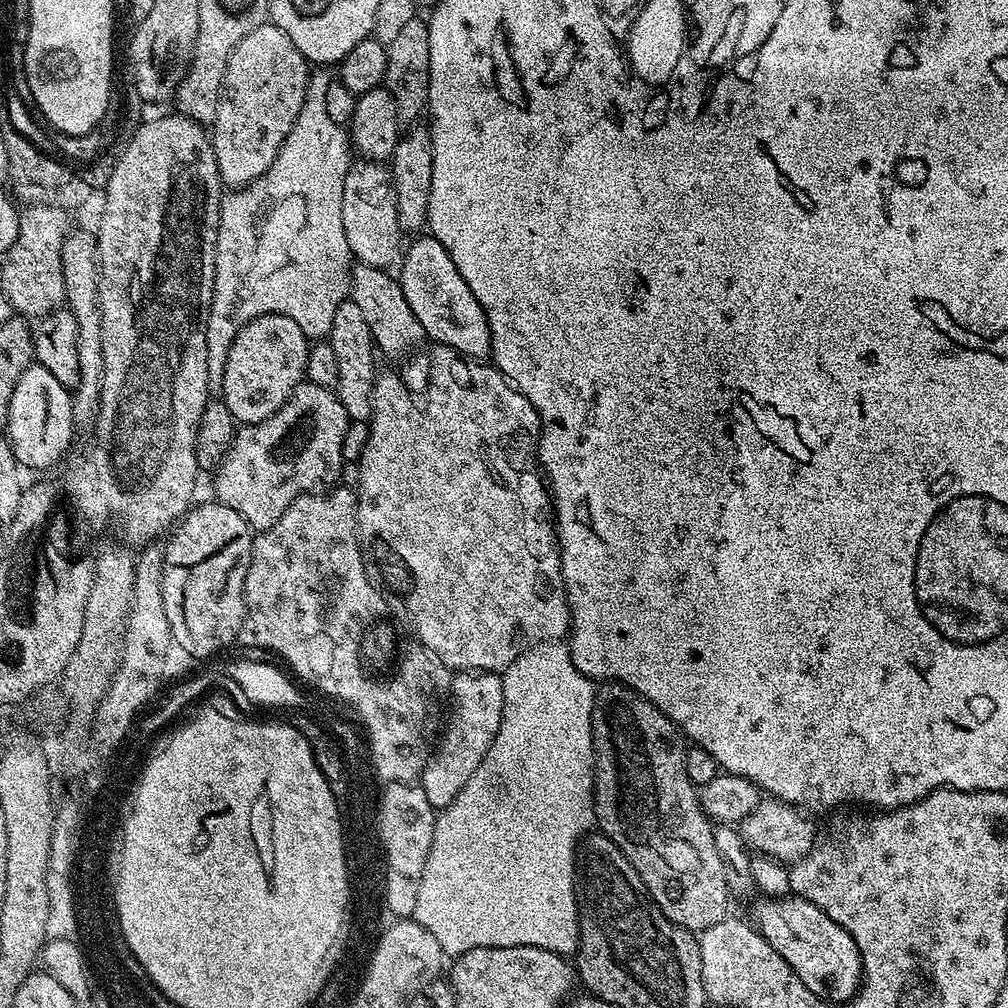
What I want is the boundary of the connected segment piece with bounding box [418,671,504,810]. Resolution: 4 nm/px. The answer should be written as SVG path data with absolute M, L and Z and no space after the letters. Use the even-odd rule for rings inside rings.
M467 671L456 672L453 677L452 717L448 720L448 729L445 732L443 729L418 781L436 810L449 804L460 787L468 781L470 774L474 774L485 750L496 737L504 709L504 682L497 673Z

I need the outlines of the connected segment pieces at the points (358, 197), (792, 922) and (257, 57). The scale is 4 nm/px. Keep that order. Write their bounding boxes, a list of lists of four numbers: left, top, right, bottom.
[[342,162,402,269],[755,898,860,1005],[210,22,310,186]]

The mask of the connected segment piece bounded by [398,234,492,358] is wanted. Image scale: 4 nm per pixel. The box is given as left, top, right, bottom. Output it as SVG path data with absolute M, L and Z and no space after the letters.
M420 234L413 240L416 241L404 256L398 279L402 294L414 318L418 318L425 337L454 349L462 356L487 357L492 346L488 319L470 286L466 286L466 278L458 274L458 266L454 266L450 254L446 254L442 242L435 240L431 234Z

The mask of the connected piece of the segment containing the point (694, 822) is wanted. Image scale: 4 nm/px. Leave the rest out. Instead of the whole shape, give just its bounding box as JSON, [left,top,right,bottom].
[592,682,730,934]

